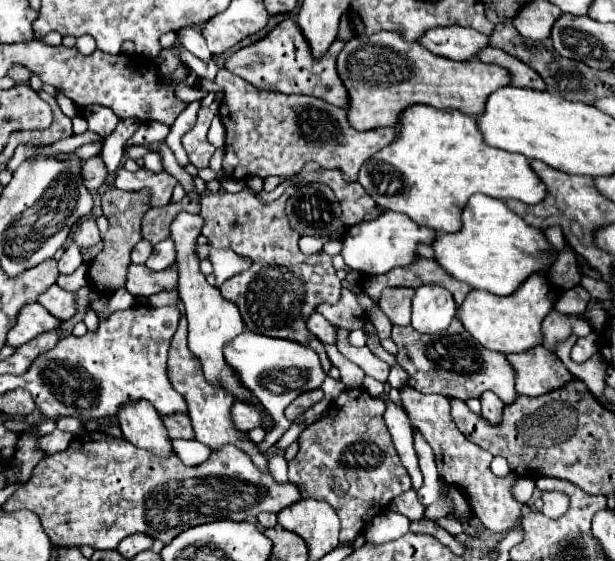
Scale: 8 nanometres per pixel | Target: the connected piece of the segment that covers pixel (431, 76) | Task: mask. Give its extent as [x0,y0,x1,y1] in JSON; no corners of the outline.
[336,31,510,131]

